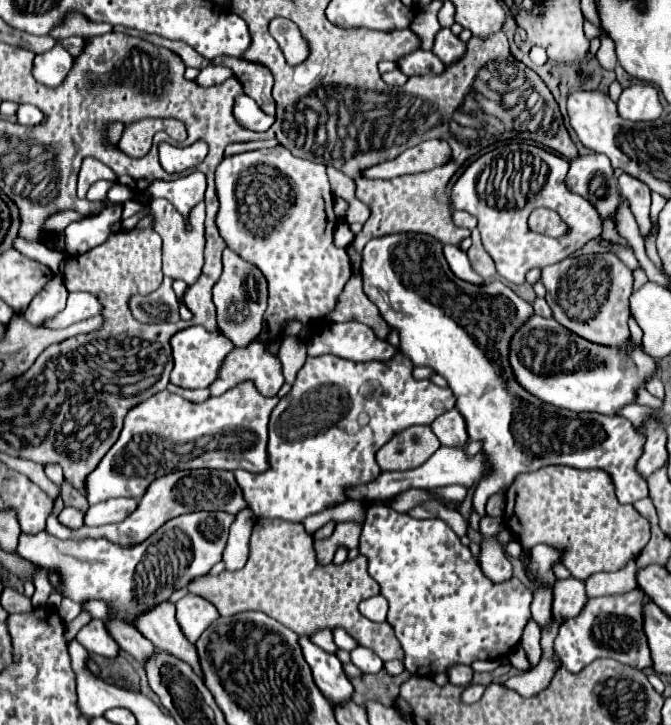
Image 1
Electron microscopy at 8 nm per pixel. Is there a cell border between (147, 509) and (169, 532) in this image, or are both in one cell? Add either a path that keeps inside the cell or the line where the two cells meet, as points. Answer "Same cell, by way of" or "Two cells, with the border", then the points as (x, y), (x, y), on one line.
Two cells, with the border (74, 540), (105, 536), (106, 539), (114, 543), (130, 546), (148, 539), (164, 523), (180, 515), (202, 511), (223, 511), (235, 516)

